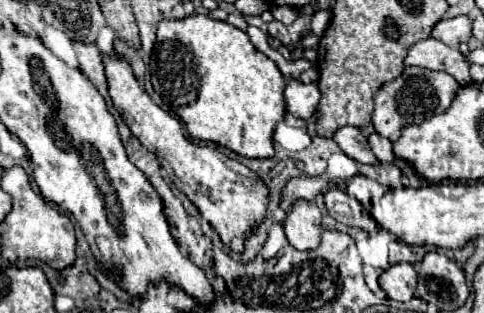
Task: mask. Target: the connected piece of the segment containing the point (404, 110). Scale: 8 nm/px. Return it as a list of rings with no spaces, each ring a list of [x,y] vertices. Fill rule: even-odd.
[[[407,66],[399,78],[383,86],[375,96],[373,112],[375,132],[381,134],[383,138],[389,138],[391,142],[397,142],[405,126],[421,124],[429,120],[433,114],[443,114],[451,106],[459,88],[461,88],[459,82],[447,72],[433,72],[417,66]]]

